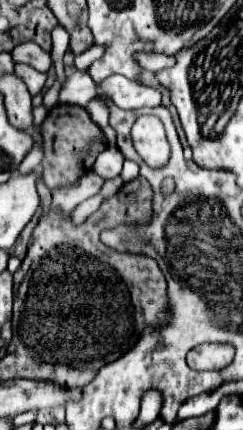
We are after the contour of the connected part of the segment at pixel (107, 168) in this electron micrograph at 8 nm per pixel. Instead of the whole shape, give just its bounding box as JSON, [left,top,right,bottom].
[93,147,125,179]

